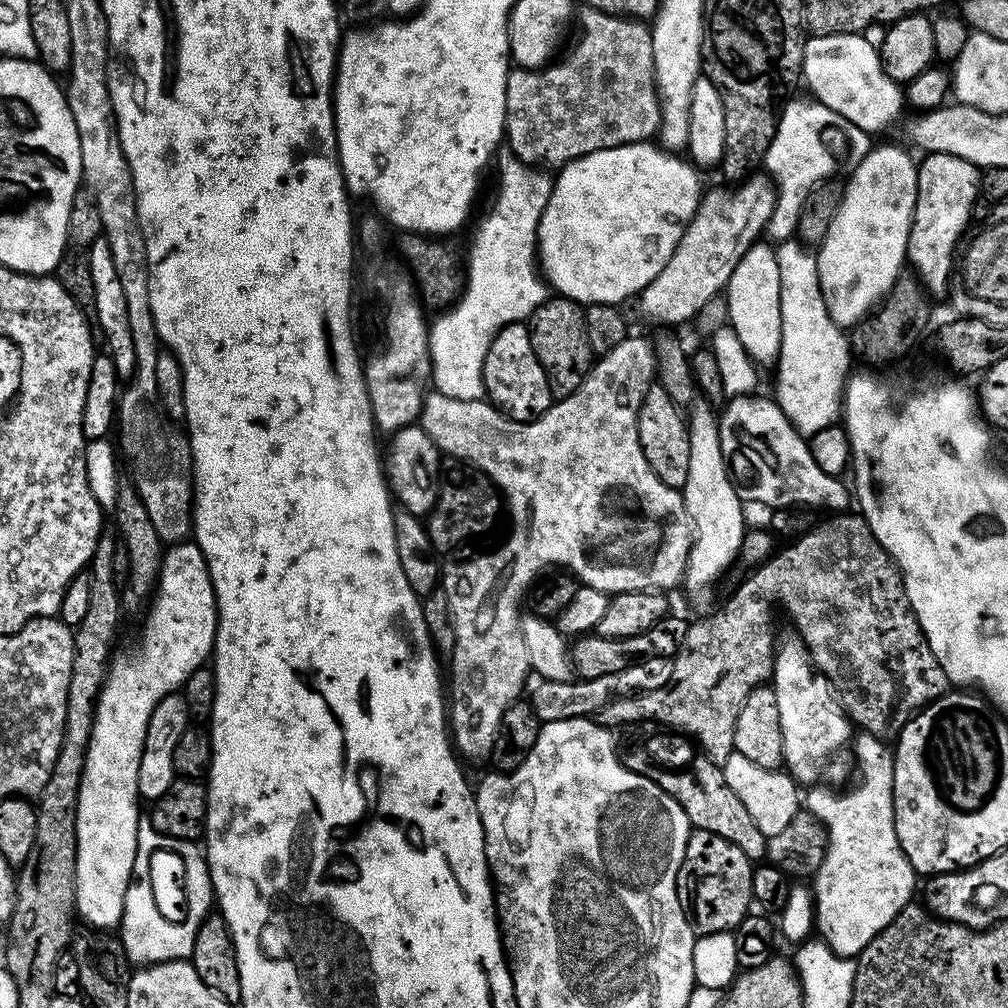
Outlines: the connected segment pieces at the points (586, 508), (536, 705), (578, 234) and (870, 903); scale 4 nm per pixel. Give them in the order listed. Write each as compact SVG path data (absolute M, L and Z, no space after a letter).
M635 334L629 335L614 350L599 357L593 363L588 372L588 377L574 390L574 394L557 399L552 407L528 424L523 424L517 420L512 420L505 416L499 408L493 406L487 399L482 400L459 400L458 398L446 398L446 394L432 390L425 395L424 405L420 411L419 425L424 429L424 433L436 443L436 447L441 453L457 456L457 461L467 462L481 472L485 472L491 478L492 483L502 493L506 501L506 512L512 515L512 533L508 536L508 541L501 546L497 552L488 552L485 556L476 556L473 560L464 560L461 564L456 564L453 568L445 567L442 572L442 591L450 602L450 614L452 615L452 625L454 626L454 650L450 654L452 660L452 688L450 684L450 740L454 745L455 751L459 753L465 761L469 760L472 764L480 764L491 761L496 732L500 729L502 718L506 710L515 700L521 699L524 683L530 677L530 665L528 655L524 649L524 640L520 636L520 626L518 623L518 611L516 612L516 600L525 599L526 593L537 581L536 575L543 570L547 564L561 564L561 569L567 570L575 576L583 587L602 590L609 594L618 592L650 592L653 590L669 590L681 583L684 579L684 568L688 558L689 545L684 542L684 524L686 526L686 515L684 511L684 500L681 496L681 489L666 486L654 474L650 462L646 462L646 454L640 445L640 435L638 426L634 422L635 416L640 413L640 407L644 401L644 395L649 388L653 387L657 379L656 358L653 352L653 341L643 340Z
M655 656L643 661L643 664L632 665L618 674L603 675L602 678L592 680L543 680L537 683L532 696L528 701L535 712L535 716L541 723L550 721L566 721L572 717L589 717L595 715L596 711L602 709L610 698L636 695L638 692L649 692L652 689L660 689L670 680L673 674L673 657Z
M652 142L619 144L617 148L603 148L565 164L563 168L555 173L552 181L550 202L546 202L546 210L542 210L542 218L536 235L538 268L542 273L543 279L559 295L567 296L569 300L574 300L581 306L590 304L614 304L620 306L623 305L623 300L628 300L631 296L632 299L639 297L640 291L646 286L650 286L650 282L654 282L654 278L658 278L658 274L662 274L662 270L666 266L666 262L670 262L670 258L674 254L674 250L678 246L686 226L694 218L694 214L698 210L702 187L700 188L700 176L696 171L698 171L697 165L691 159L685 158L675 151L665 150Z
M861 731L855 737L856 760L860 763L860 776L864 781L857 788L839 796L828 788L816 786L807 793L806 808L823 822L828 832L828 849L822 866L814 874L810 891L814 897L814 928L839 956L855 958L859 956L873 938L906 907L913 903L912 891L917 891L918 874L910 866L906 854L900 849L898 834L894 830L894 786L893 753L884 745L885 741L871 732Z

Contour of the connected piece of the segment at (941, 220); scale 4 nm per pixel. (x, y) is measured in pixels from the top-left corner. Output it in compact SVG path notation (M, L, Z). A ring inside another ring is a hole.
M929 152L924 158L924 161L922 159L919 161L916 169L916 209L912 215L912 229L908 235L906 260L920 283L933 297L936 297L942 295L944 291L944 295L949 291L950 281L954 276L952 255L955 254L956 243L959 242L960 235L963 234L964 227L967 226L968 219L972 216L972 207L976 204L976 196L978 200L981 195L980 178L982 172L970 161L964 161L950 153Z

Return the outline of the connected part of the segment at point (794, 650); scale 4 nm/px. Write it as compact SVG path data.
M791 635L781 644L779 641L775 645L770 687L778 698L778 714L782 714L782 742L786 771L801 785L812 786L819 781L816 779L823 774L828 759L848 739L848 743L853 739L854 731L852 732L853 725L842 711L841 705L832 704L834 692L829 681L814 674L808 648L805 647L803 640L799 635Z

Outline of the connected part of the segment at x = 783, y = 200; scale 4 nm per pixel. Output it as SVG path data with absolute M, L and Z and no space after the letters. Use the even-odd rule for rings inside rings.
M796 100L787 101L779 111L775 136L763 159L765 171L777 185L777 196L774 210L765 228L765 233L771 241L783 242L795 235L800 217L802 203L807 194L824 179L831 177L834 170L830 167L830 160L820 158L824 150L818 148L818 126L832 120L832 110L814 100L806 102Z

